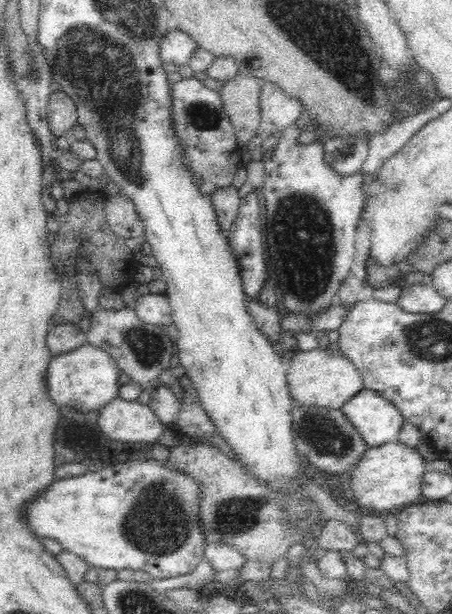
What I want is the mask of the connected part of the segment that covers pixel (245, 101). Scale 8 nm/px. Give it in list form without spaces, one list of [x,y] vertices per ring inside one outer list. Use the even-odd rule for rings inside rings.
[[[239,74],[225,82],[219,91],[241,147],[246,146],[259,129],[262,82],[263,79],[258,76]]]

